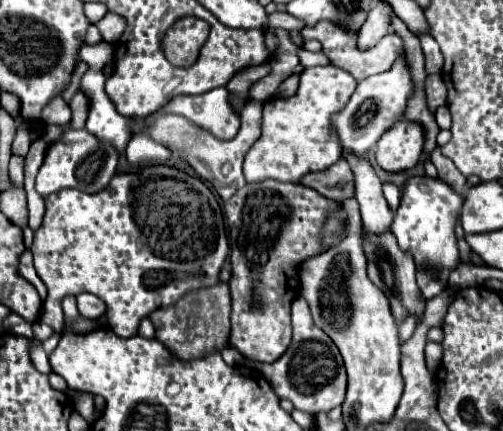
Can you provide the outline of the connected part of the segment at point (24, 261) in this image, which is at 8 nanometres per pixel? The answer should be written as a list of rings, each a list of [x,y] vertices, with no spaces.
[[[27,249],[23,255],[21,255],[21,263],[19,263],[19,275],[23,275],[37,291],[39,291],[39,295],[41,295],[41,299],[47,299],[47,289],[45,289],[45,285],[43,285],[43,281],[37,277],[37,273],[35,273],[35,267],[33,267],[33,255],[31,255],[31,251]]]

